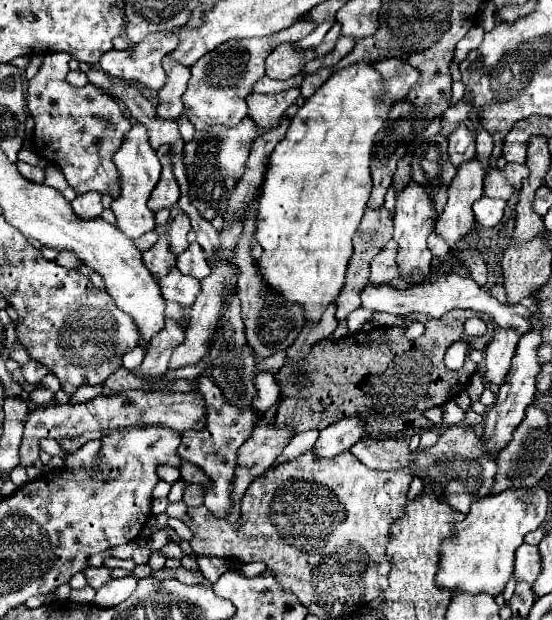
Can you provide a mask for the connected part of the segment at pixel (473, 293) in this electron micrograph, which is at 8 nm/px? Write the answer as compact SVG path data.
M451 273L451 275L443 275L427 285L417 285L417 287L411 287L409 291L395 291L387 285L383 287L365 287L361 293L359 293L359 299L361 299L361 309L369 309L369 311L375 311L375 313L381 313L381 311L387 311L387 313L393 313L393 315L409 315L409 313L425 313L425 315L431 315L431 317L441 317L443 313L451 311L451 309L473 309L473 311L479 311L479 313L487 313L499 327L515 327L519 333L527 331L527 315L529 315L529 309L523 307L521 303L517 305L503 305L499 303L495 297L491 297L485 289L481 289L473 279L469 277L461 277L457 273Z

